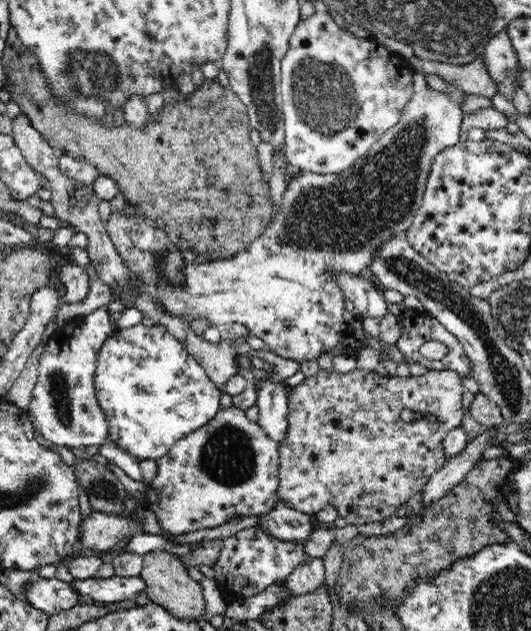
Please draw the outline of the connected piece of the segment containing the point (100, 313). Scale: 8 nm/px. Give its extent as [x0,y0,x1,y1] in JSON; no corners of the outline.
[27,307,113,453]

